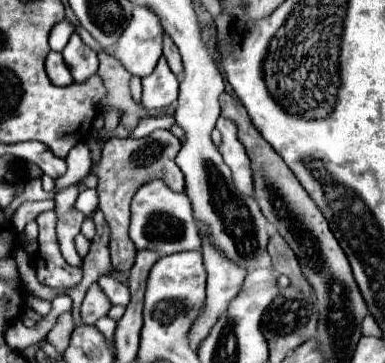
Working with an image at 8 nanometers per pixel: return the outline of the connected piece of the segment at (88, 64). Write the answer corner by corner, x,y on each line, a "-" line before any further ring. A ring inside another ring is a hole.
77,33
71,35
69,43
65,45
63,49
63,57
65,57
65,63
67,67
71,69
71,75
75,81
83,83
87,81
91,75
97,73
99,69
99,59
97,59
97,53
93,49
89,49
81,37

